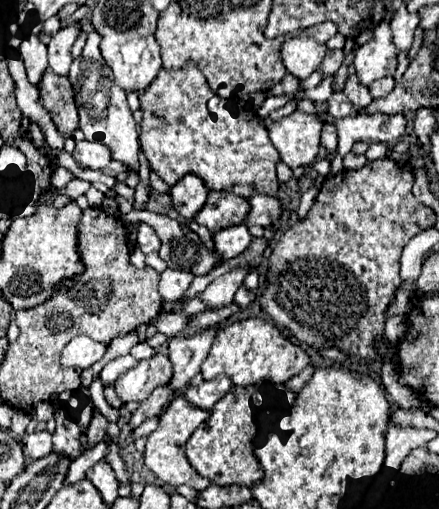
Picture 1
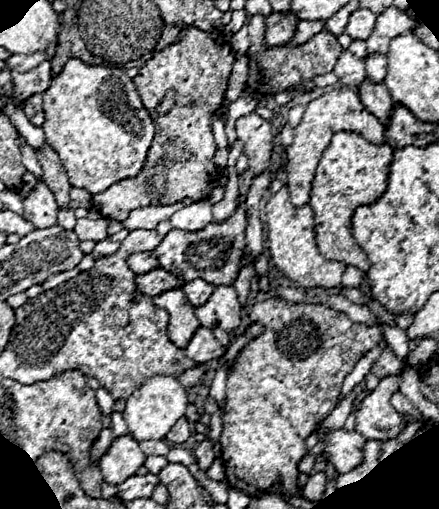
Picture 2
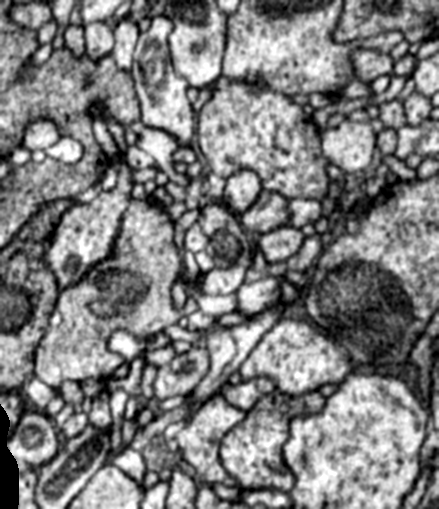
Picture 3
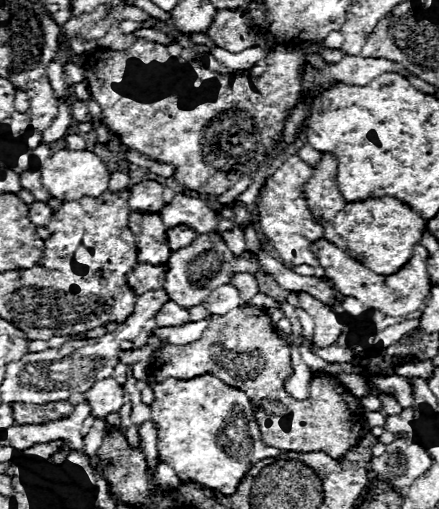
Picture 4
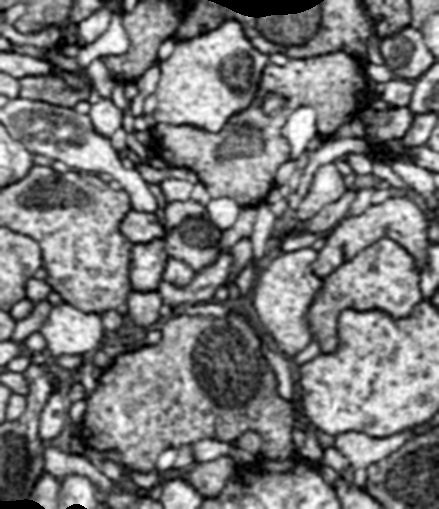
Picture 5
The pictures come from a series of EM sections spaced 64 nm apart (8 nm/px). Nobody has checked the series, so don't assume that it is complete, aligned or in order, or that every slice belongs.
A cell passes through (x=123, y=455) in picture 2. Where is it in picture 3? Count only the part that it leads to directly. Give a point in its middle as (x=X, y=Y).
(x=403, y=67)

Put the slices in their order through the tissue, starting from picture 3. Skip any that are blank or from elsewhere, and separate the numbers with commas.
3, 1, 5, 4, 2

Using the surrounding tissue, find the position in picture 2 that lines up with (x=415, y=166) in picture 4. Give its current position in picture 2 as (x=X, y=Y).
(x=425, y=198)

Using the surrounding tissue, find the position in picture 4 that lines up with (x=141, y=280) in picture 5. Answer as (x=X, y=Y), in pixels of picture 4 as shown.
(x=142, y=227)

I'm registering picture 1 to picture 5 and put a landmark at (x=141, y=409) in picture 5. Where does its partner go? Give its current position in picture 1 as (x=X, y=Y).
(x=372, y=214)

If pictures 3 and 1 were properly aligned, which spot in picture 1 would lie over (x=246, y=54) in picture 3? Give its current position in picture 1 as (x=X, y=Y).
(x=183, y=56)

